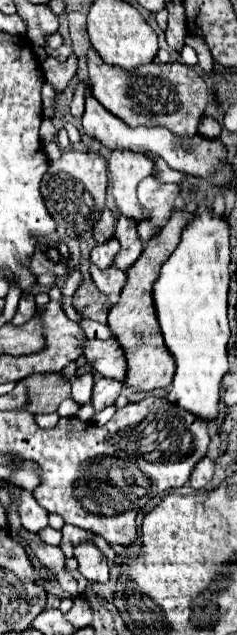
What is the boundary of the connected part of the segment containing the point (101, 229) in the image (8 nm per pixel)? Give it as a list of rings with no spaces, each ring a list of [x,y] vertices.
[[[106,208],[102,210],[102,218],[98,218],[98,222],[94,224],[94,230],[92,230],[92,238],[96,242],[106,242],[114,236],[114,216],[112,212]]]

